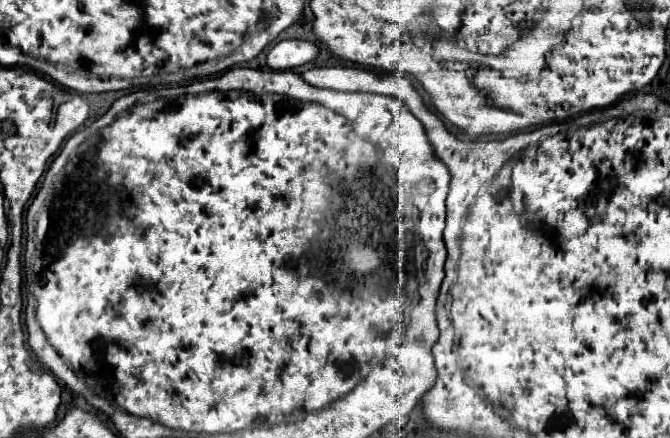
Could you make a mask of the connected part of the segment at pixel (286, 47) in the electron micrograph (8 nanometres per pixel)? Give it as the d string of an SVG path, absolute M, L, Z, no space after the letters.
M286 39L276 43L268 55L266 55L266 63L270 69L294 69L300 65L310 63L314 57L318 55L318 47L314 43L308 41L300 41L300 39Z

